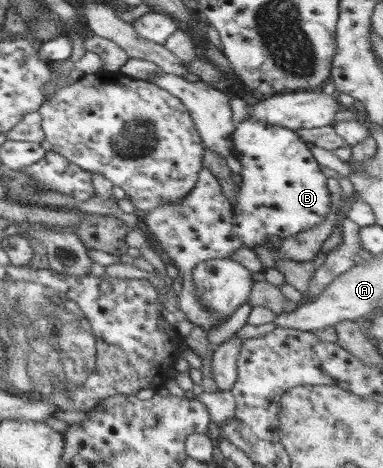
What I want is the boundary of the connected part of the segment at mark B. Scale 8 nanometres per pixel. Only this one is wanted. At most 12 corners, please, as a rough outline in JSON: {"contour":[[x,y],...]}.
{"contour":[[244,120],[233,232],[253,249],[331,211],[293,130]]}

